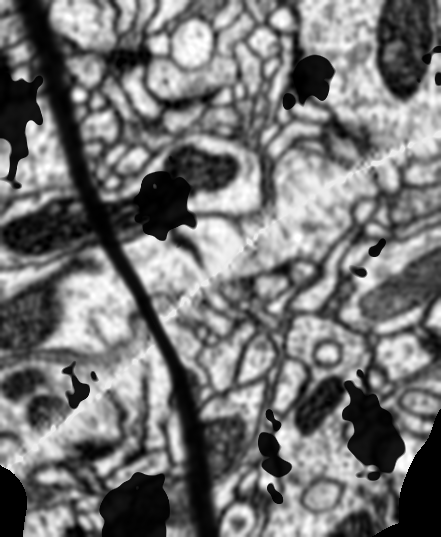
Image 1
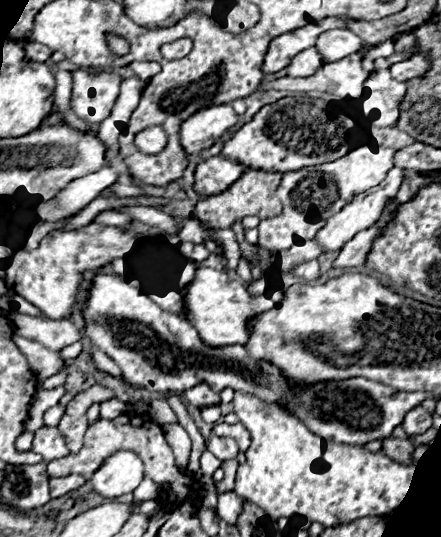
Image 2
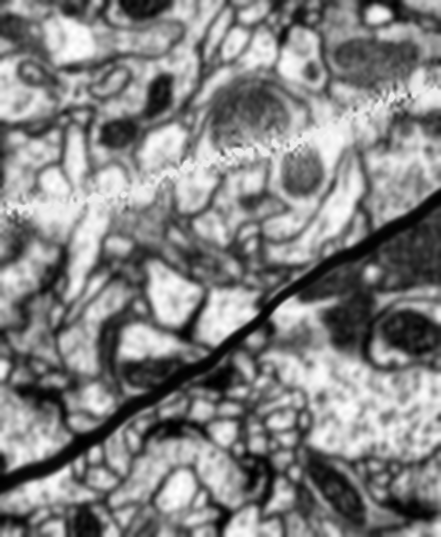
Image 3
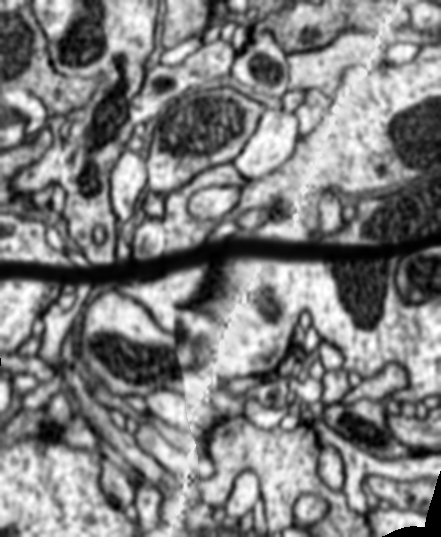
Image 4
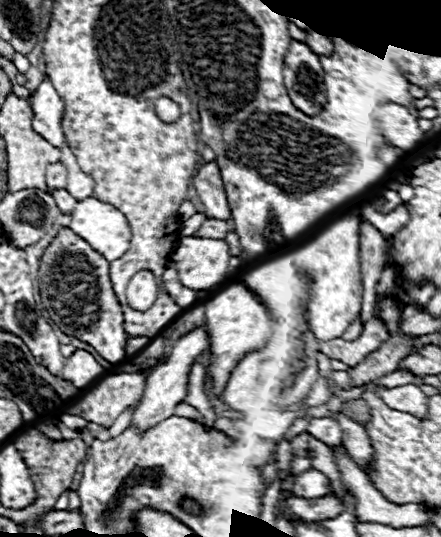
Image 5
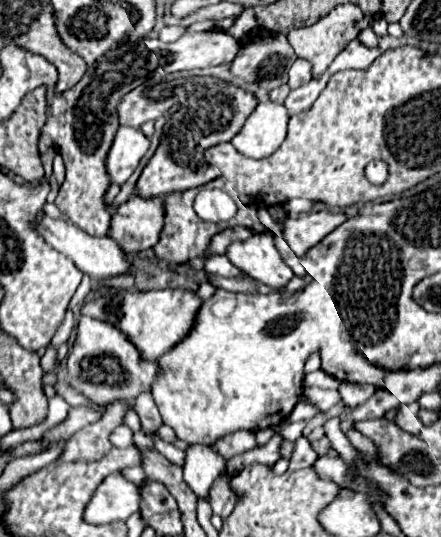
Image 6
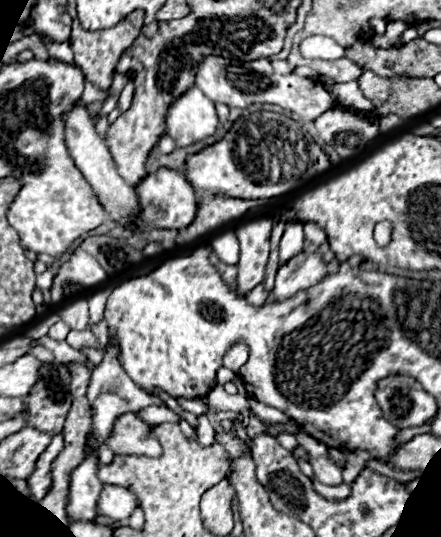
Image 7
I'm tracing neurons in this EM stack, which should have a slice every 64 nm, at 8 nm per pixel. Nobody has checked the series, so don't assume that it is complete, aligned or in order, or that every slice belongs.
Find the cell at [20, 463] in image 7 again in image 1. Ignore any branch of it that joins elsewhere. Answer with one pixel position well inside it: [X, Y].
[264, 41]

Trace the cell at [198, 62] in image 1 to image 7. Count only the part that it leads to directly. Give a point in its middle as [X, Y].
[117, 501]

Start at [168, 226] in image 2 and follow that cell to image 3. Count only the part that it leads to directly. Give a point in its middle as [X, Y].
[118, 247]

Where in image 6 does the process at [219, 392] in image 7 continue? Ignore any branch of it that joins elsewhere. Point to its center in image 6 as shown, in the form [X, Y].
[302, 412]

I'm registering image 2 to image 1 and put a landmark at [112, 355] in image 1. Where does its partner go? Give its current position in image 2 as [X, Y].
[356, 266]

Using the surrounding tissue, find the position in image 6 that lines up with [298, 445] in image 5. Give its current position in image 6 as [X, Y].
[36, 395]

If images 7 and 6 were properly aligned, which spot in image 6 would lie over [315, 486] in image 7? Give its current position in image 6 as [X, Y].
[423, 415]

